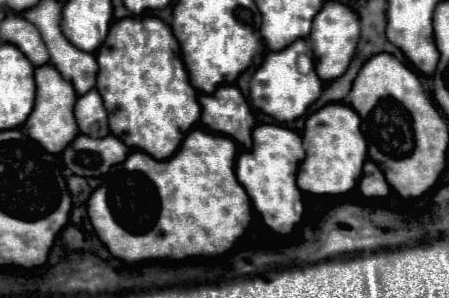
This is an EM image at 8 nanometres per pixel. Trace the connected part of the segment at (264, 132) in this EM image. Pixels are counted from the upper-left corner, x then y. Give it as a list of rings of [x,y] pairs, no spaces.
[[[261,124],[253,128],[253,150],[242,153],[237,159],[237,180],[243,184],[263,222],[275,234],[289,234],[301,220],[303,204],[295,178],[303,156],[299,134],[275,124]]]

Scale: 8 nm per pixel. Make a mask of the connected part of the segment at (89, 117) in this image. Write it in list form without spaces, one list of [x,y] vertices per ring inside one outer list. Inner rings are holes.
[[[91,90],[91,92],[87,92],[87,96],[77,98],[75,120],[79,124],[79,130],[87,136],[103,138],[109,134],[107,112],[103,108],[103,100],[97,90]]]

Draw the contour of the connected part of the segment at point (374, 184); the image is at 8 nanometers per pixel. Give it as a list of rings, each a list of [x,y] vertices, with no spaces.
[[[367,160],[365,166],[363,166],[363,176],[361,176],[359,190],[365,198],[383,198],[383,196],[389,194],[389,184],[387,184],[383,172],[371,160]]]

